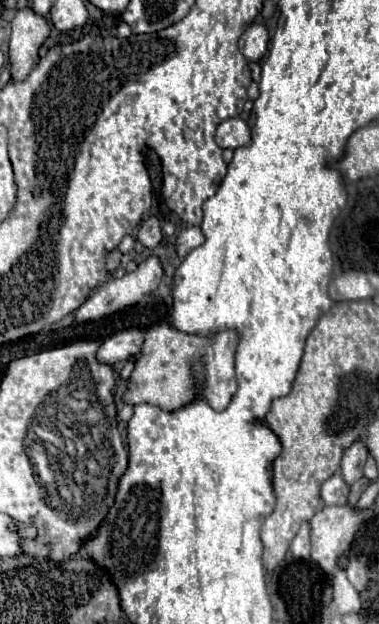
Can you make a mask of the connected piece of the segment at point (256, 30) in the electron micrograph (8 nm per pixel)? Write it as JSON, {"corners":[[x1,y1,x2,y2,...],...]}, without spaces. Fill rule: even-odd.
{"corners":[[251,23,239,37,239,49,249,63,263,59,263,55,267,53,267,43,269,43,269,33,259,23]]}

